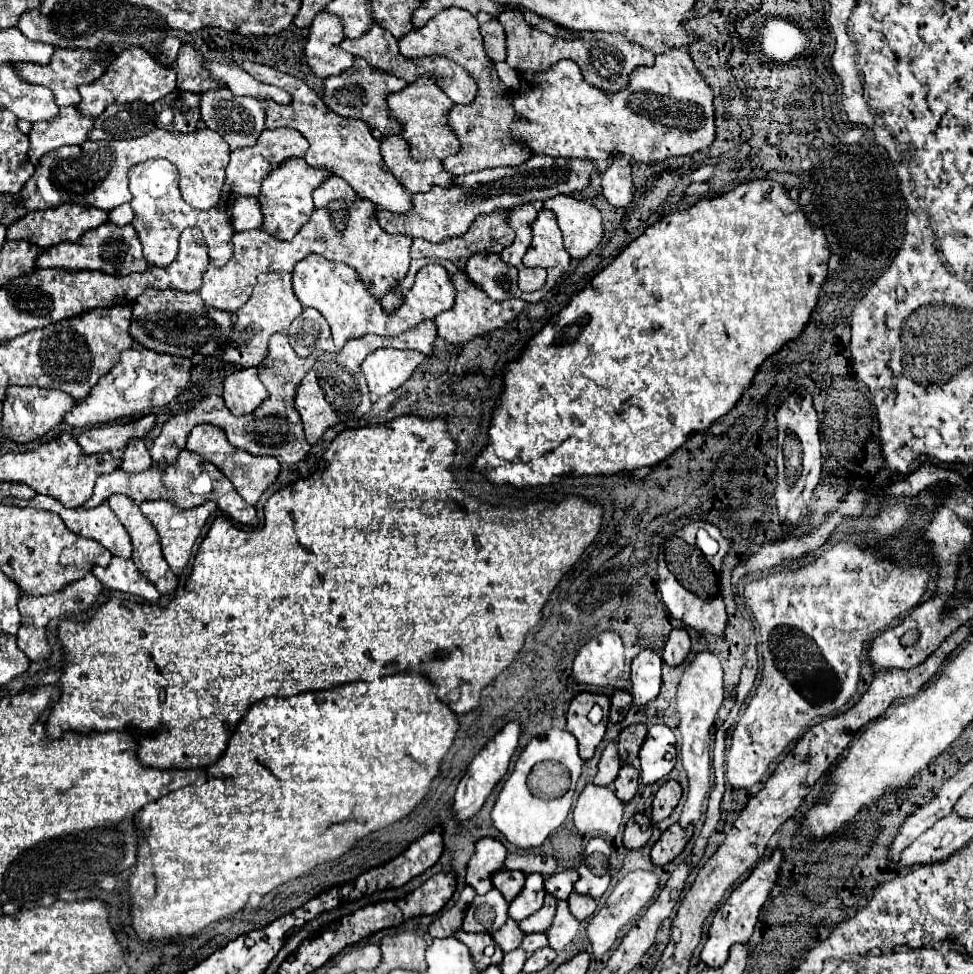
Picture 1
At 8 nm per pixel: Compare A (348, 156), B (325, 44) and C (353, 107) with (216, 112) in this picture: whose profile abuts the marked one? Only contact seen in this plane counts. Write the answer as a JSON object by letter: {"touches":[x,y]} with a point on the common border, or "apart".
{"A":{"touches":[264,110]},"B":"apart","C":"apart"}

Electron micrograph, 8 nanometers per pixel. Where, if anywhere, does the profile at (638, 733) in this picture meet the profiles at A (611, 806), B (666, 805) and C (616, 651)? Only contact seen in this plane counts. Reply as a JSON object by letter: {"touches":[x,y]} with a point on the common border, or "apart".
{"A":"apart","B":"apart","C":"apart"}

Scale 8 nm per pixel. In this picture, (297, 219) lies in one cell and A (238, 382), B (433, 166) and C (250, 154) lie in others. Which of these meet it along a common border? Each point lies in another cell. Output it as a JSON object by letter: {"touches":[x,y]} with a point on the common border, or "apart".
{"A":"apart","B":"apart","C":{"touches":[276,167]}}

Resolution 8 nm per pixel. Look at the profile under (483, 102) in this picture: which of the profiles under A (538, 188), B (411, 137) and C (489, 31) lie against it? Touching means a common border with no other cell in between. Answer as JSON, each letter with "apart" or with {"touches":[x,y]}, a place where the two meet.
{"A":{"touches":[495,167]},"B":{"touches":[453,133]},"C":{"touches":[483,46]}}

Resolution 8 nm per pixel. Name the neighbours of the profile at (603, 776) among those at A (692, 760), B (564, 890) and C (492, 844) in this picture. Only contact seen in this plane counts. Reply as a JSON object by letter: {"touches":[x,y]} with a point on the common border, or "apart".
{"A":"apart","B":"apart","C":"apart"}

